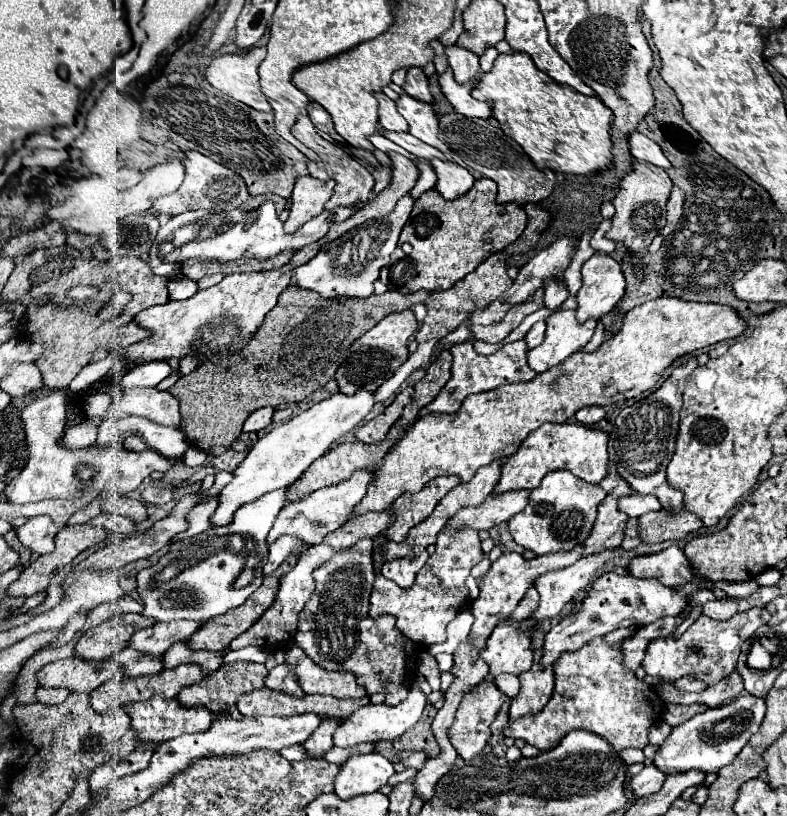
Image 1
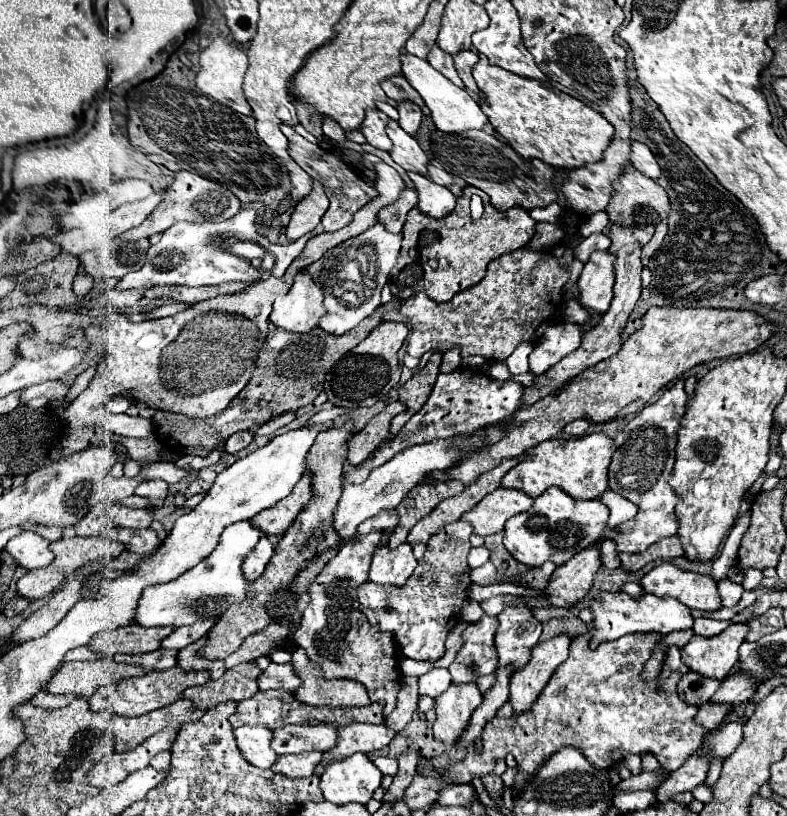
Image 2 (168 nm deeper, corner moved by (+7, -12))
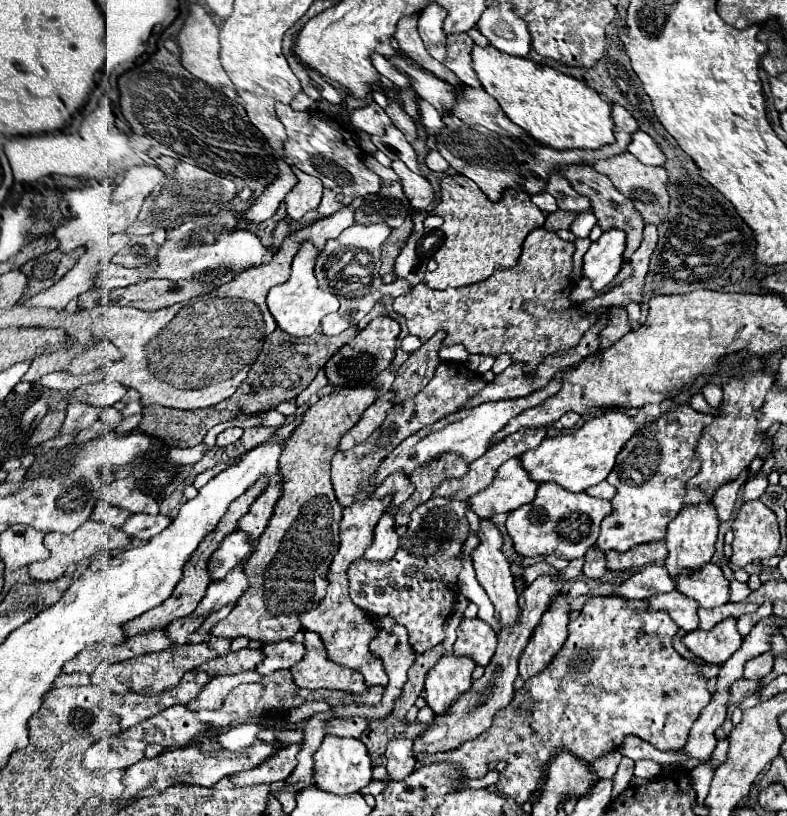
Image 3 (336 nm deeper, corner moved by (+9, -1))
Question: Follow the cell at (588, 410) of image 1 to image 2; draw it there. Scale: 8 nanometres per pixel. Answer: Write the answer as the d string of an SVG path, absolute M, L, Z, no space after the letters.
M574 420L574 422L566 424L564 432L570 434L570 436L584 436L588 428L590 428L590 422L588 420Z

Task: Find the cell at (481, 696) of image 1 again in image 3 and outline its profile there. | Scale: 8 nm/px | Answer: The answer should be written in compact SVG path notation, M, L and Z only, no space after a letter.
M442 655L426 675L426 703L436 715L444 715L448 705L472 685L476 663L470 657Z

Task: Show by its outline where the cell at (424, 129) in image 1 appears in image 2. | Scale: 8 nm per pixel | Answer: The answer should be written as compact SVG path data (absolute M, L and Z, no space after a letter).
M396 120L388 122L386 132L388 132L390 140L394 142L394 146L390 150L390 156L394 158L394 162L398 162L408 172L426 174L426 166L430 164L430 160L428 160L426 152L420 148L420 144L416 142L416 138L410 136L408 132L404 132L404 128Z

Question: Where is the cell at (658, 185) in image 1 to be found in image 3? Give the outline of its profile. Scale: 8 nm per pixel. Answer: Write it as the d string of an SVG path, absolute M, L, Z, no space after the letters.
M624 151L620 155L608 157L608 159L600 159L594 163L594 169L608 175L614 183L614 187L626 195L628 199L634 201L636 209L640 209L644 223L654 223L654 225L662 225L666 221L668 215L668 191L666 191L666 183L668 183L668 173L662 167L646 167L642 165L632 153Z

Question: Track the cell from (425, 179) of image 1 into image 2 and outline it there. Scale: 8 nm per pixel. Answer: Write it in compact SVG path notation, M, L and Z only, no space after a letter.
M406 188L396 202L388 204L386 208L382 208L382 212L378 214L378 220L386 226L386 230L402 232L402 226L406 222L406 214L416 204L418 204L418 192L414 192L414 188Z

